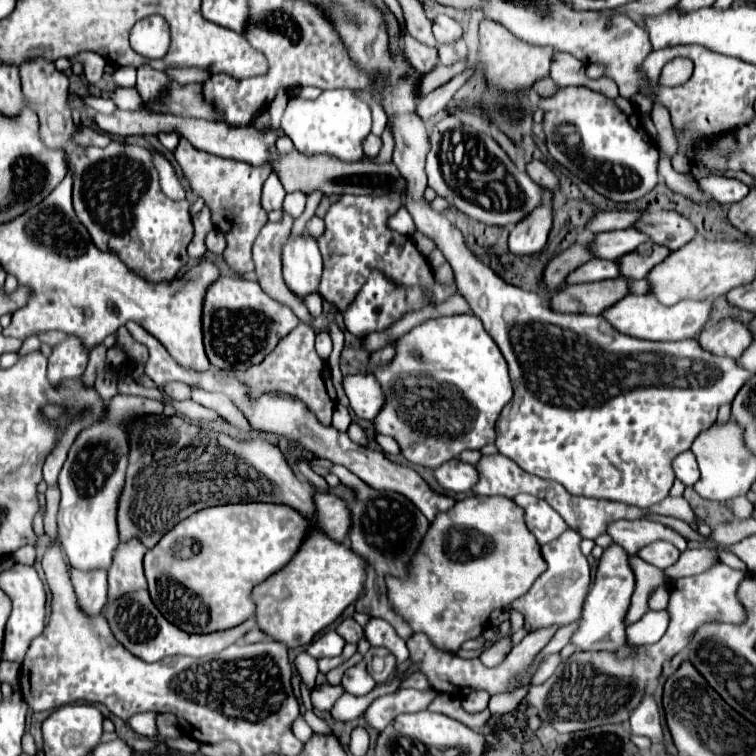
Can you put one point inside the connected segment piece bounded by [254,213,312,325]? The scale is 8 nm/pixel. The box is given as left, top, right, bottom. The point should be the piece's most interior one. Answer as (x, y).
(267, 248)

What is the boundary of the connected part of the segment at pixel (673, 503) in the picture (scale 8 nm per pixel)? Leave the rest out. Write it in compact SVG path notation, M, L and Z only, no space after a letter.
M666 497L664 501L660 501L656 507L652 507L652 513L660 513L660 515L670 515L682 521L694 521L694 513L688 505L688 501L684 497Z

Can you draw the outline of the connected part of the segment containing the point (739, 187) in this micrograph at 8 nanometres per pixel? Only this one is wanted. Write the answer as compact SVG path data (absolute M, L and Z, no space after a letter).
M720 175L702 177L696 183L706 197L710 197L712 201L722 203L722 205L732 205L732 203L744 199L750 191L742 181L730 179L730 177L720 177Z

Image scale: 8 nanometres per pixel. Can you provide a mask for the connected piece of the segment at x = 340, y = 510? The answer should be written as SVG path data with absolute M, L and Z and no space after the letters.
M318 493L316 501L320 519L324 523L324 531L328 531L328 535L332 535L338 543L342 543L352 529L352 511L348 503L336 497L334 493Z

